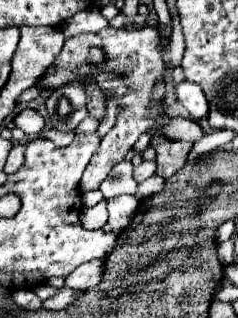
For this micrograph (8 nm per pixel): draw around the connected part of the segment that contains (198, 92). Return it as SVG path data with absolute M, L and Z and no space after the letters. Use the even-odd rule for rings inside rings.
M182 81L180 85L176 85L176 95L178 95L178 101L188 109L192 119L198 121L198 119L208 115L206 95L204 95L204 91L196 83Z

